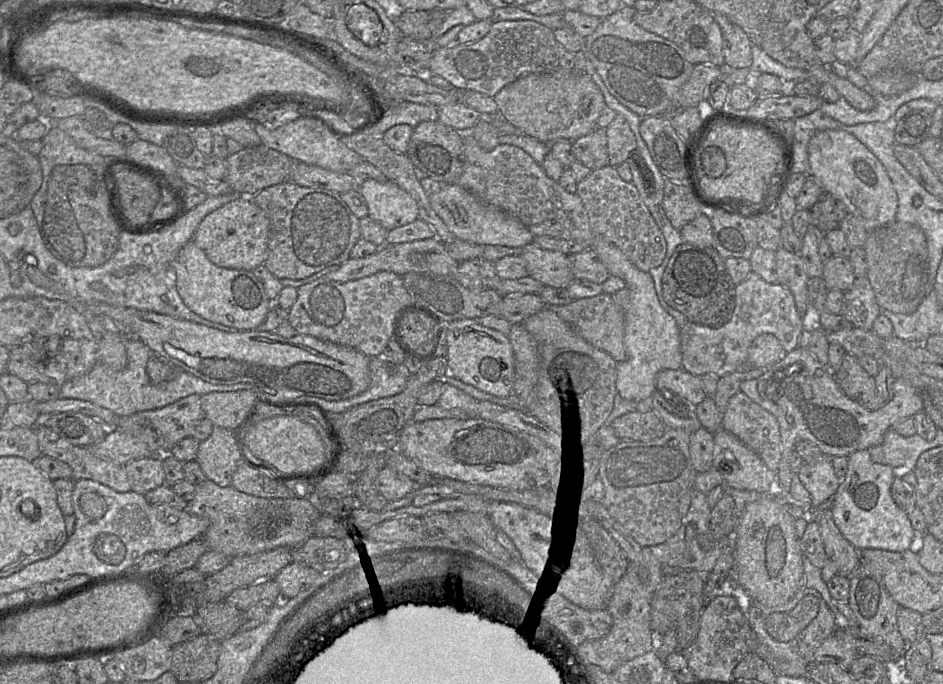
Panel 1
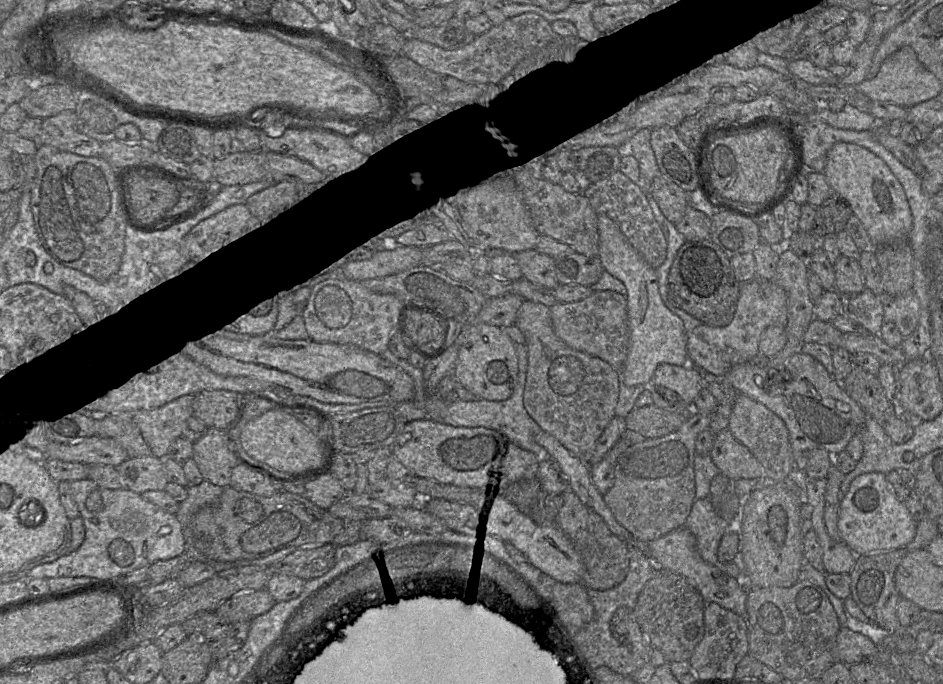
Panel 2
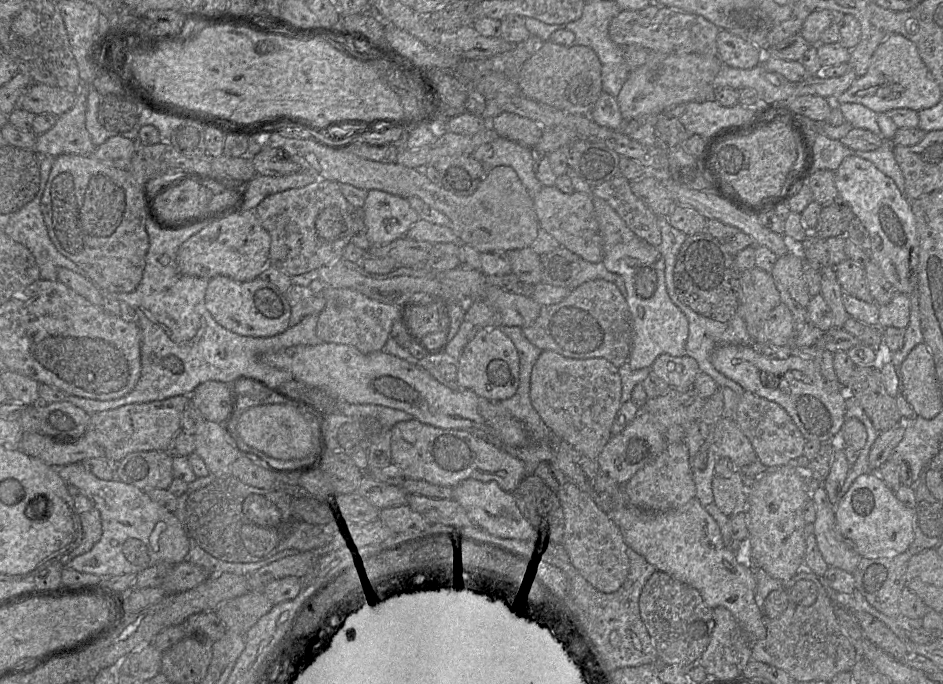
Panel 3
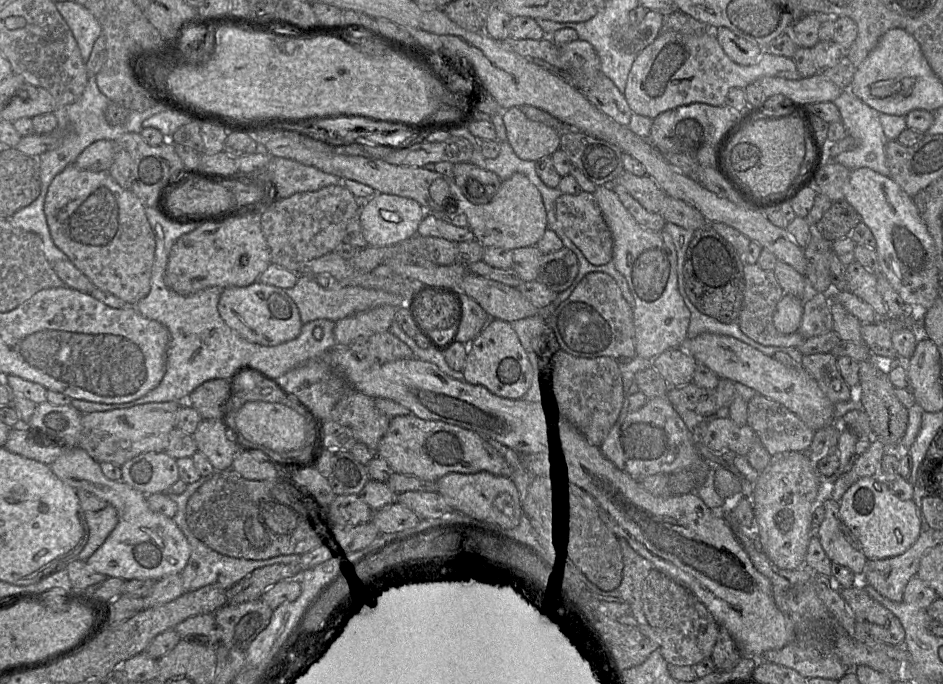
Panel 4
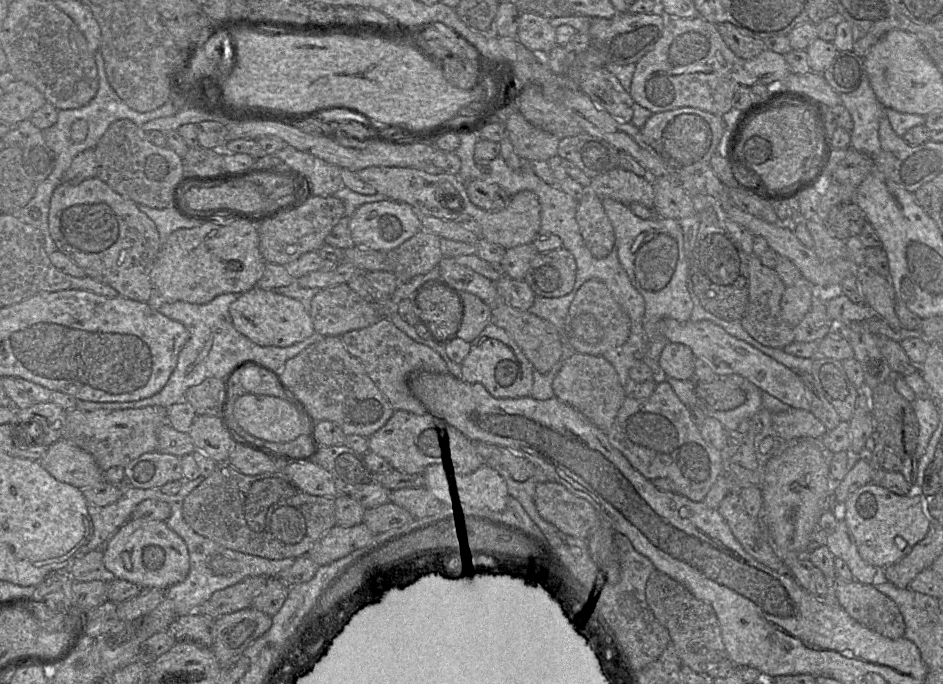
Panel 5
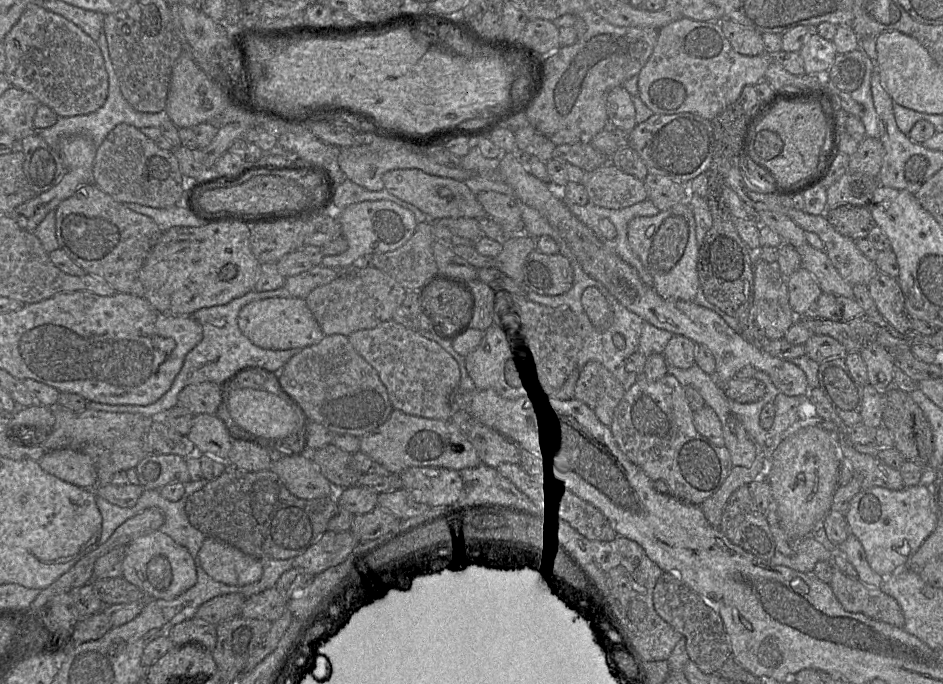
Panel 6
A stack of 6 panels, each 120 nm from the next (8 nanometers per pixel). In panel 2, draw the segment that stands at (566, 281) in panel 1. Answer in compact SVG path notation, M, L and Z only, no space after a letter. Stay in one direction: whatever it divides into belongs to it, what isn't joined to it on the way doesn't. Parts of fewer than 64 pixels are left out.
M536 249L511 254L518 262L523 278L548 289L555 289L559 285L553 257L540 253Z

